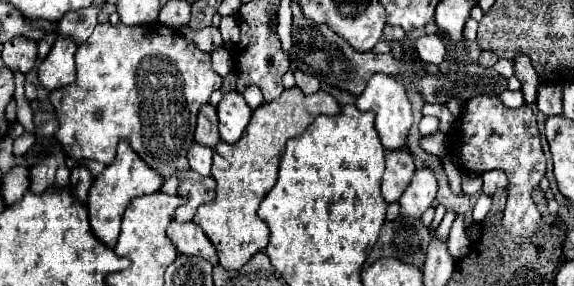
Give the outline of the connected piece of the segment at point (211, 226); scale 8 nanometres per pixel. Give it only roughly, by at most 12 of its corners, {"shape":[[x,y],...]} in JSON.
{"shape":[[284,90],[252,112],[236,144],[214,146],[216,198],[194,220],[218,264],[240,270],[268,246],[258,204],[290,138],[326,94]]}

